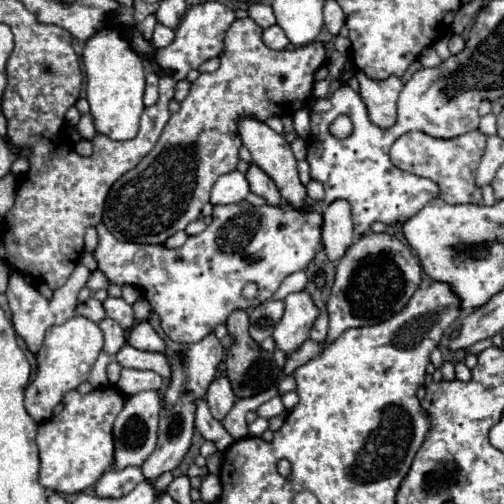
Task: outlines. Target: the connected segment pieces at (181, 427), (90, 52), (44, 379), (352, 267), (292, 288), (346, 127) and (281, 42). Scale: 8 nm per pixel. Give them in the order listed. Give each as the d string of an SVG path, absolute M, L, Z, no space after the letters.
M152 312L148 322L152 324L152 328L164 338L166 342L166 358L172 366L172 380L170 386L164 394L164 408L160 414L160 426L158 426L158 444L156 450L148 456L148 460L140 466L144 478L154 484L158 476L162 476L164 472L172 472L184 458L184 454L188 452L190 444L192 444L192 436L194 436L194 410L196 406L192 406L192 398L202 398L210 386L210 382L214 380L214 374L218 370L218 364L224 358L224 348L220 344L220 340L210 332L208 336L204 336L200 342L194 344L178 344L172 342L160 328L160 318Z
M104 28L86 42L82 62L86 68L86 100L90 104L96 132L118 142L136 138L140 116L144 112L142 58L134 50L130 50L130 44L122 36L122 32L118 32L116 28Z
M74 316L60 326L52 326L46 332L42 350L38 352L36 358L38 362L36 380L26 388L26 396L24 396L26 412L38 424L52 418L52 408L62 400L62 396L70 390L76 390L80 382L88 380L92 364L96 362L100 350L102 350L102 330L98 328L96 322L84 316Z
M386 232L364 234L346 250L336 266L336 280L328 298L328 342L334 342L348 328L380 324L400 312L420 286L420 272L420 262L410 246Z
M296 272L296 274L290 274L282 284L280 284L280 288L278 288L278 292L274 294L274 298L286 298L288 294L292 294L292 292L302 292L304 288L306 288L306 284L308 284L308 276L306 276L306 272Z
M347 115L337 117L329 127L330 134L336 138L346 138L353 131L353 124Z
M270 26L270 28L266 28L264 32L262 32L262 40L264 40L264 44L268 46L268 48L272 48L272 50L284 50L286 46L288 46L288 38L286 38L286 34L280 30L280 26Z

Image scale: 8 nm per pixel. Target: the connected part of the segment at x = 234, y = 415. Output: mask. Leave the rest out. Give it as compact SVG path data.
M272 386L270 390L266 390L264 394L256 394L256 398L242 398L234 404L234 408L226 414L226 418L222 420L222 424L226 426L226 430L236 438L246 438L248 436L248 426L242 426L242 420L246 418L246 412L250 410L258 410L260 404L264 404L266 400L270 400L272 396L276 396L276 386Z

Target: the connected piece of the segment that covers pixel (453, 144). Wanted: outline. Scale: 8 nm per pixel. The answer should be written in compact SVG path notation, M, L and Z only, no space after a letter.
M480 130L462 134L460 138L450 138L450 140L432 138L424 132L408 132L392 144L390 158L396 168L434 180L440 186L440 198L444 198L444 202L478 204L482 202L482 192L474 184L474 178L476 178L480 158L484 154L484 146L486 146L486 136Z

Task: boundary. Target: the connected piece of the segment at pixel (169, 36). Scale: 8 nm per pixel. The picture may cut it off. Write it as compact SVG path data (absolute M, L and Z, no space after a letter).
M156 24L156 30L154 30L154 34L152 34L152 42L154 42L156 48L164 48L164 46L172 44L172 42L174 42L174 30Z

